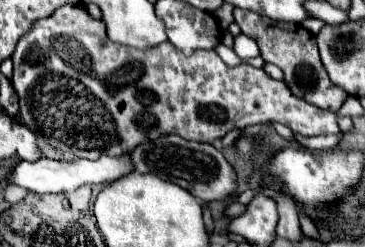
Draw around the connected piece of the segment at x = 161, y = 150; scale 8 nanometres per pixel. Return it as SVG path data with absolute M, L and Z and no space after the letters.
M176 134L162 136L136 146L136 150L130 152L130 162L136 172L158 174L160 178L182 186L192 196L206 202L228 198L230 194L236 192L238 186L236 170L230 166L230 162L224 158L224 154L218 148L204 142L190 142Z

